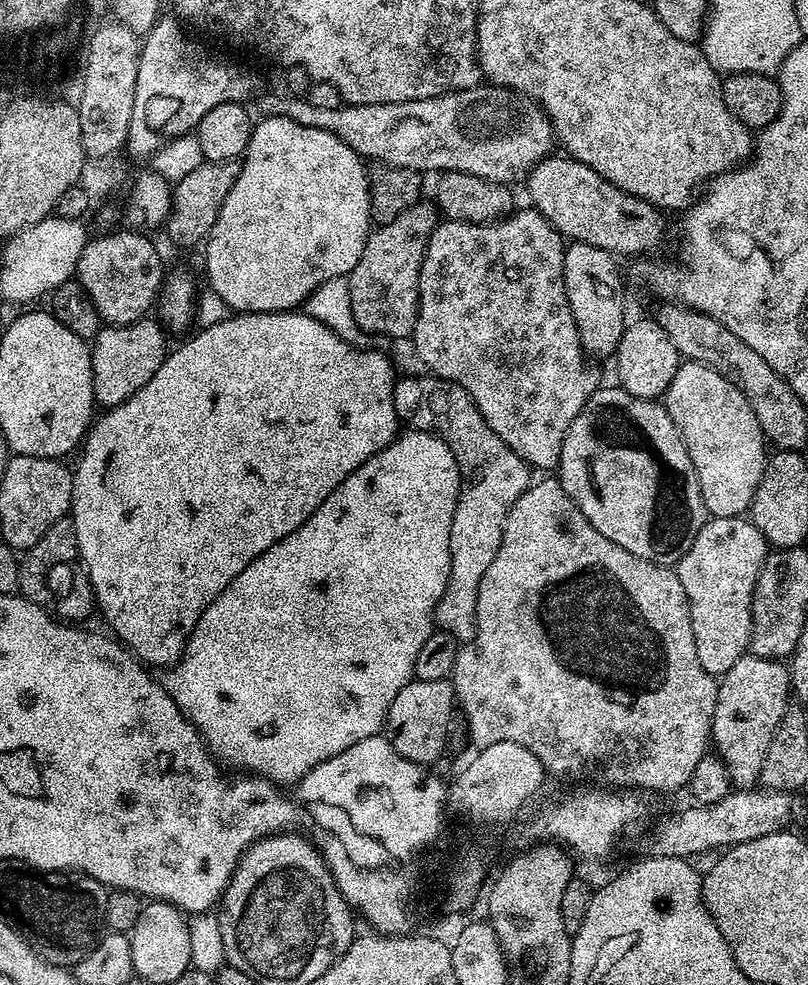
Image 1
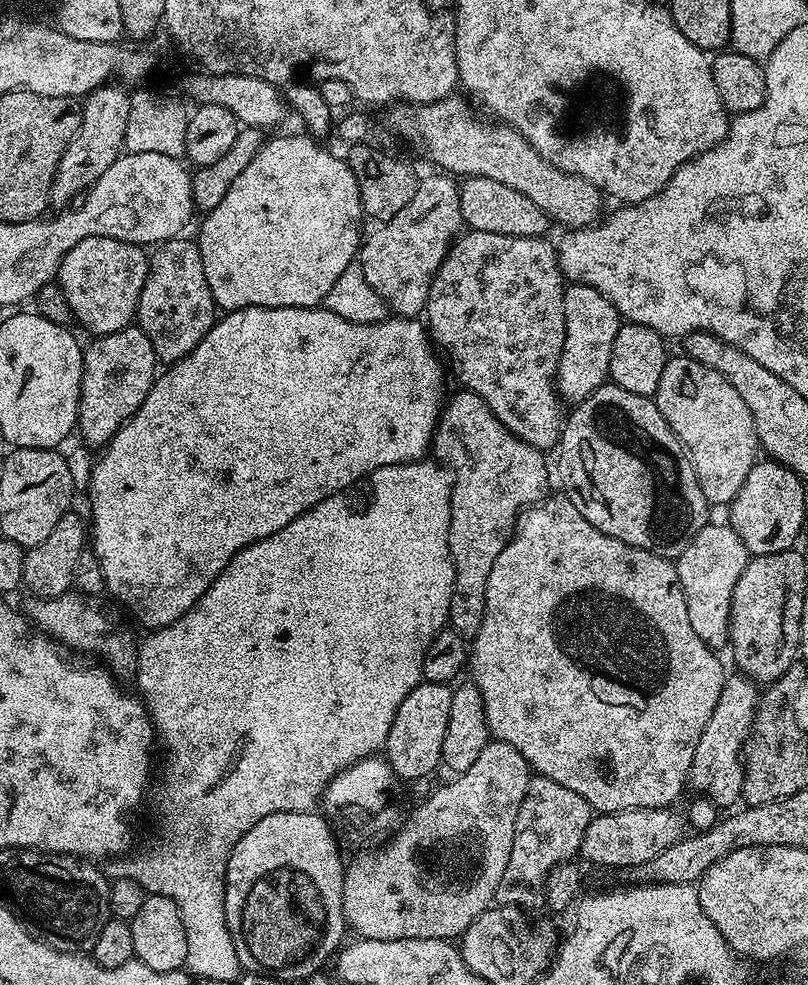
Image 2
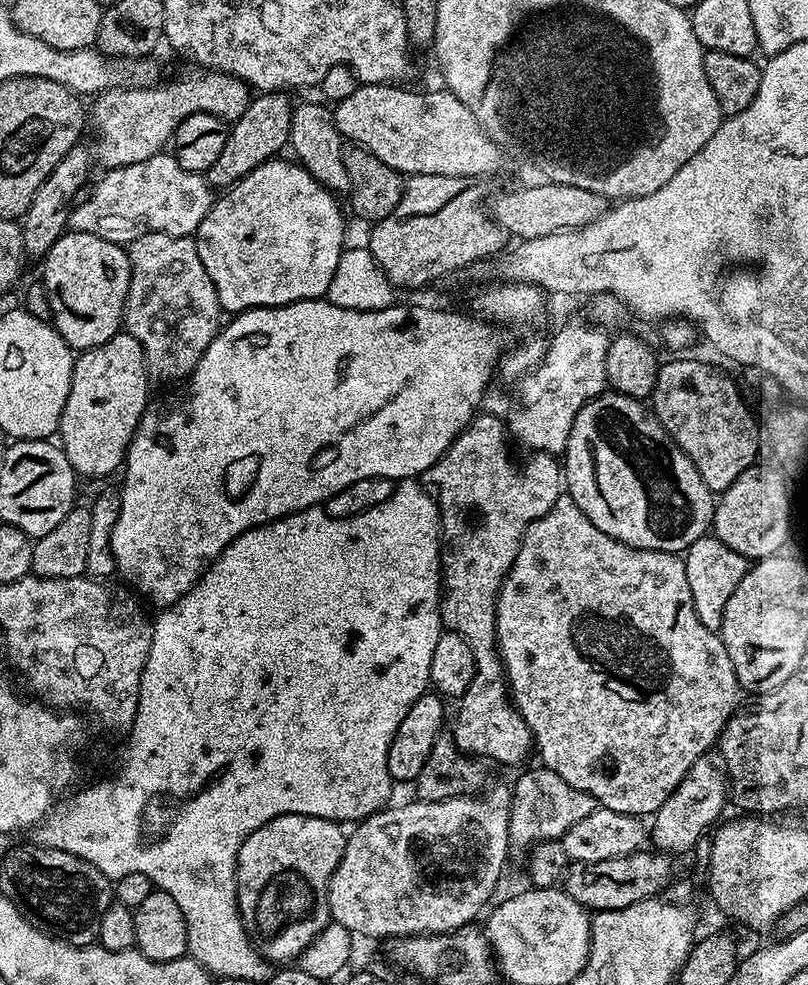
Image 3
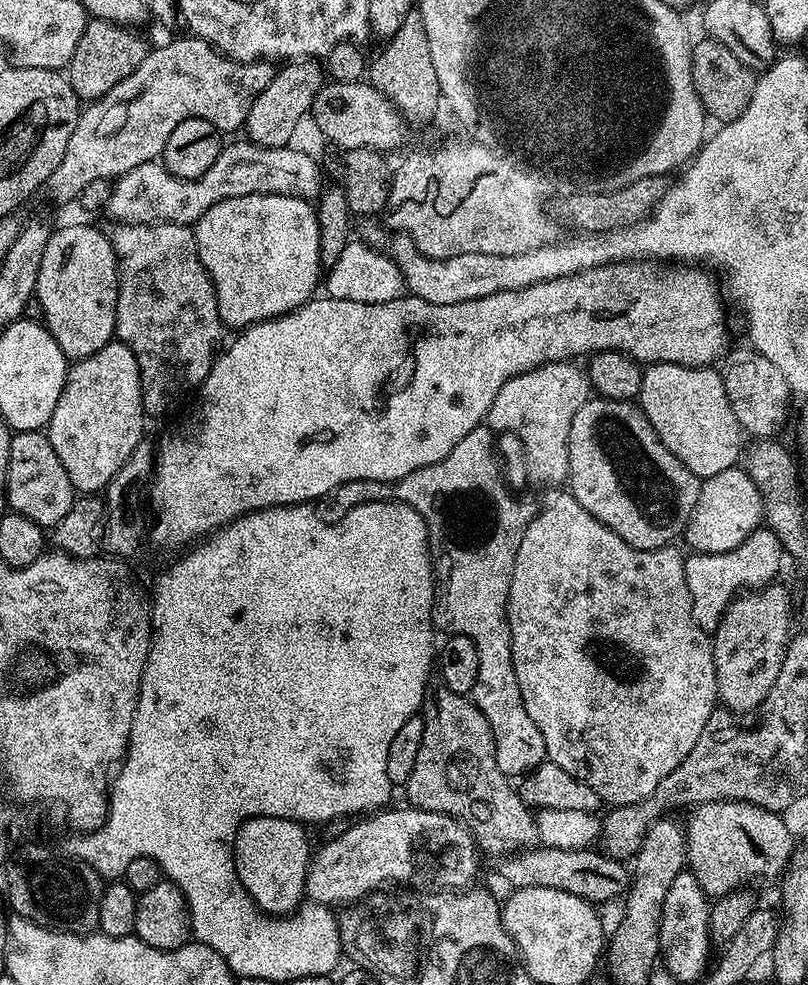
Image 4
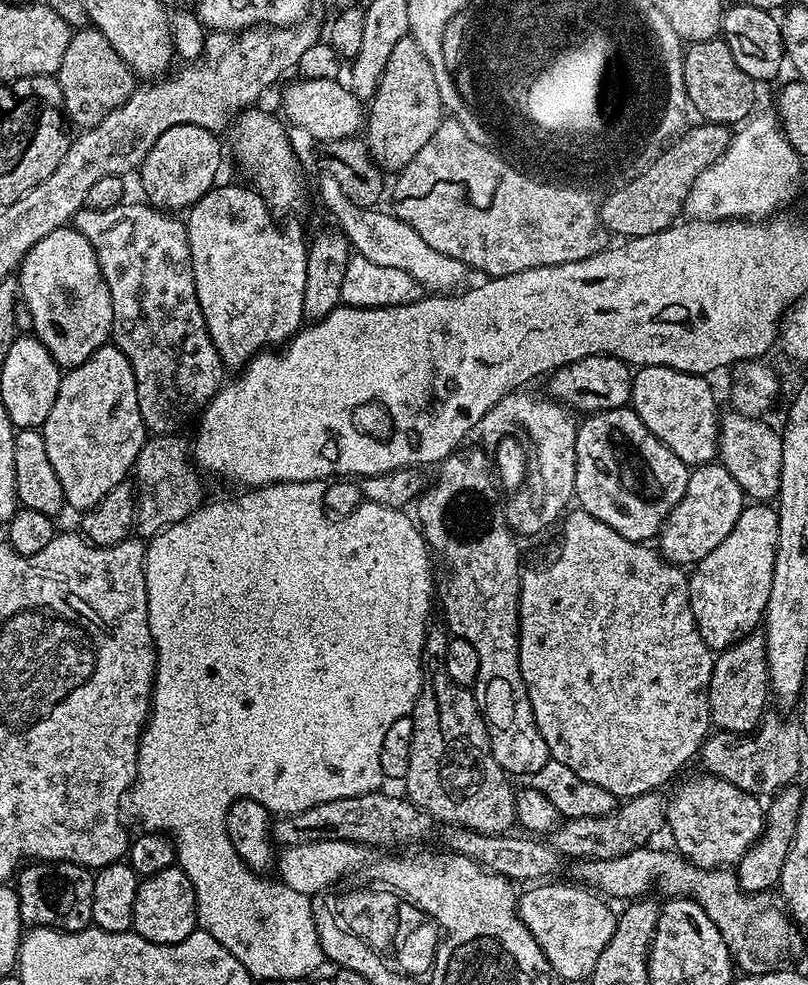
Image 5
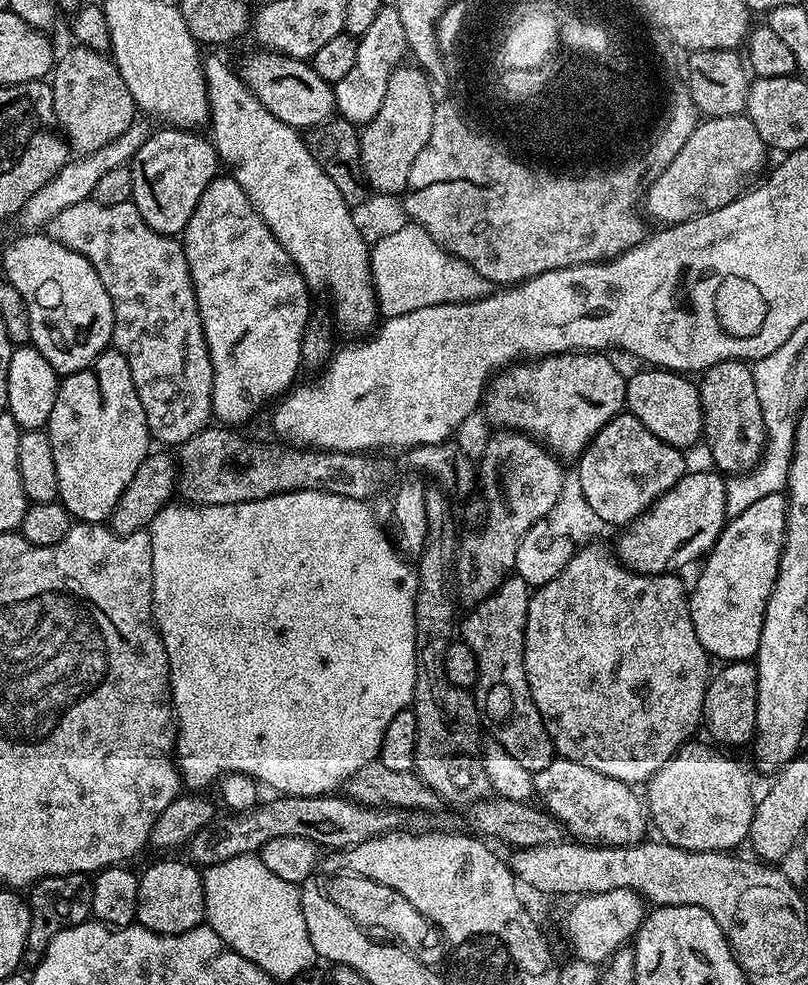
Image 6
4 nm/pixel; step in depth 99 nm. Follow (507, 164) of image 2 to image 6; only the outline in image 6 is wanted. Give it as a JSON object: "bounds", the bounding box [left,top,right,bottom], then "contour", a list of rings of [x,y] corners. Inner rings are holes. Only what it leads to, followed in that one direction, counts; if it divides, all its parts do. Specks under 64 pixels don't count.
{"bounds":[238,50,336,128],"contour":[[[256,50],[252,60],[246,61],[238,68],[238,75],[259,98],[262,106],[266,106],[266,110],[270,110],[270,114],[274,114],[278,122],[286,122],[286,126],[291,128],[316,128],[333,119],[336,112],[336,93],[333,85],[327,84],[307,60],[295,60],[281,55],[280,52]]]}

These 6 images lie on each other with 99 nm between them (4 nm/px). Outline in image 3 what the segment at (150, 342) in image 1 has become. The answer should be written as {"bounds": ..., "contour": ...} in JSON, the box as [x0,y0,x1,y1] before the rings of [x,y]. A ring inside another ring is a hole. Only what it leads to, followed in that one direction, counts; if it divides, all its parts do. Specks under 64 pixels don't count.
{"bounds":[58,330,150,477],"contour":[[[121,330],[114,338],[102,342],[102,346],[85,348],[75,357],[70,394],[66,398],[66,406],[60,419],[58,443],[63,448],[66,458],[70,458],[70,466],[77,477],[108,476],[115,468],[117,471],[123,465],[124,455],[128,453],[138,422],[150,404],[148,387],[150,381],[144,351],[138,338],[134,338],[129,332]]]}

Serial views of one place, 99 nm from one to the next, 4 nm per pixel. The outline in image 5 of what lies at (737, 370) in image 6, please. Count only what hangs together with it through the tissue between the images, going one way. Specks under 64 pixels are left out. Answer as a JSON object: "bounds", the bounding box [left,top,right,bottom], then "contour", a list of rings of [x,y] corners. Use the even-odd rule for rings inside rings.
{"bounds":[718,410,782,502],"contour":[[[728,410],[723,413],[720,421],[720,450],[718,453],[719,463],[723,464],[726,470],[738,486],[742,486],[745,497],[752,502],[772,502],[780,495],[780,483],[782,482],[782,435],[776,432],[767,424],[767,419],[755,416],[744,416],[735,410]]]}

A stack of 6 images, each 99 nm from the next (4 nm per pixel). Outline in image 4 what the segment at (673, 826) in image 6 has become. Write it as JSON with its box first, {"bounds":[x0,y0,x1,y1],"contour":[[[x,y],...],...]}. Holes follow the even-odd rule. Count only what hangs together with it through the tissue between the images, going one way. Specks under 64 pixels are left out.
{"bounds":[686,800,792,898],"contour":[[[715,800],[709,804],[698,804],[691,809],[692,817],[686,820],[688,837],[687,867],[696,876],[705,896],[715,898],[735,892],[737,888],[747,885],[747,880],[772,880],[787,869],[792,858],[792,832],[788,829],[785,817],[779,812],[768,812],[746,802],[737,800]]]}

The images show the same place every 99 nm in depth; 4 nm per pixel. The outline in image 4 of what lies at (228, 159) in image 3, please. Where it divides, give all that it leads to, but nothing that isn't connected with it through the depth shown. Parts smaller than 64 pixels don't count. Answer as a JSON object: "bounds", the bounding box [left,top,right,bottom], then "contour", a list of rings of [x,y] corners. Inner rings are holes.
{"bounds":[243,59,326,148],"contour":[[[315,59],[294,60],[277,67],[272,80],[266,88],[254,98],[250,114],[246,118],[243,131],[247,139],[260,148],[286,148],[293,143],[292,135],[303,116],[312,111],[312,103],[326,83],[326,73]]]}

